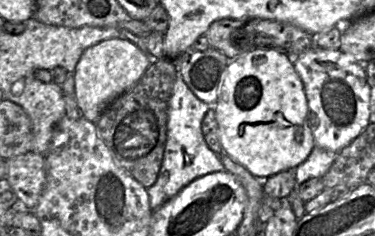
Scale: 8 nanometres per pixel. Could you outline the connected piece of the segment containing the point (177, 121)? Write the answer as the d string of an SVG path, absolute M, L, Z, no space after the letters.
M178 74L169 101L167 139L162 166L157 181L147 188L152 211L174 198L194 180L226 170L220 156L211 151L206 144L202 133L202 121L209 109L215 110L215 102L207 104L197 98Z

